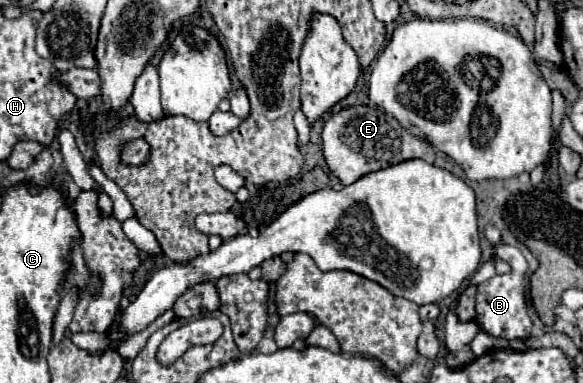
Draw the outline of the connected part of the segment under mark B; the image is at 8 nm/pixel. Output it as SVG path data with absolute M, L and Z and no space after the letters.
M497 244L495 246L495 256L505 260L511 270L507 274L497 274L493 276L491 280L483 282L477 286L477 296L475 296L475 322L479 324L481 332L487 332L491 336L497 336L497 338L507 338L507 340L513 340L513 338L529 338L529 332L533 328L533 322L531 322L531 316L529 316L529 306L527 306L527 300L525 300L525 280L527 280L527 262L523 258L523 254L519 252L519 248L515 246L509 246L509 244Z

